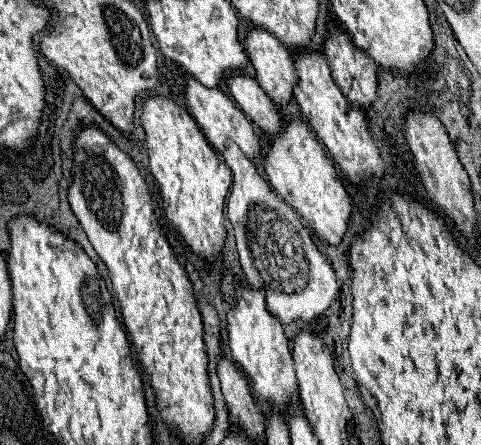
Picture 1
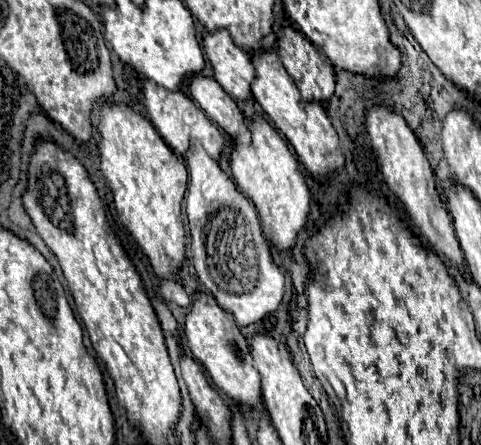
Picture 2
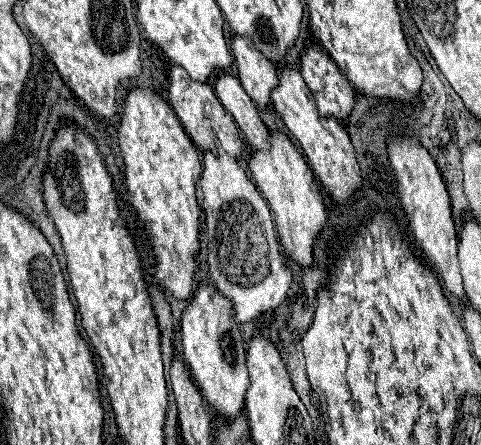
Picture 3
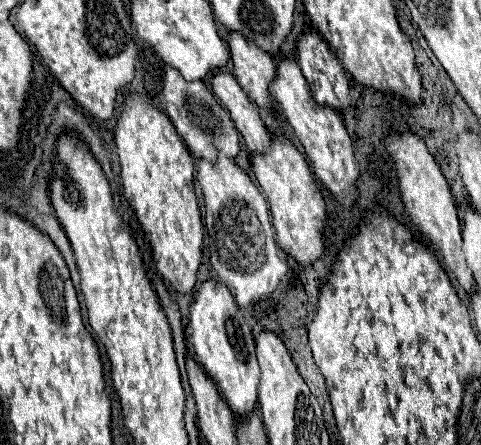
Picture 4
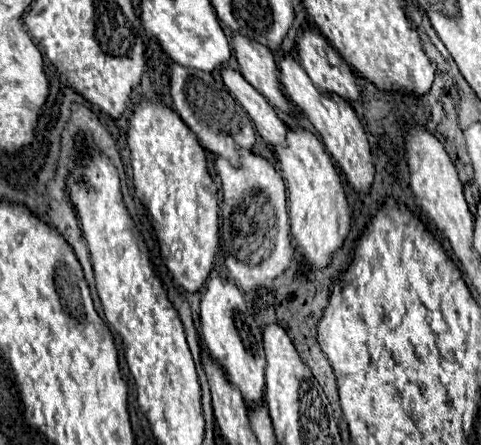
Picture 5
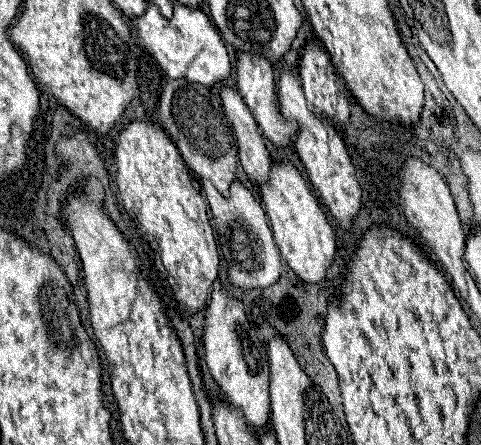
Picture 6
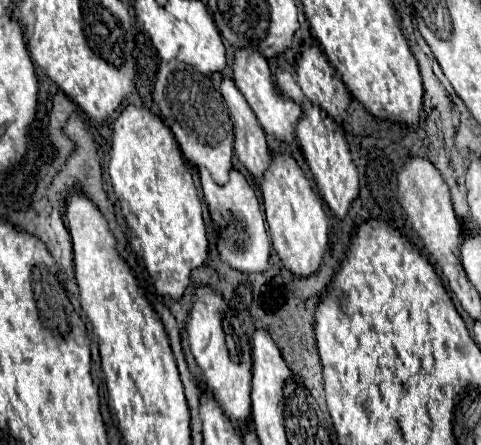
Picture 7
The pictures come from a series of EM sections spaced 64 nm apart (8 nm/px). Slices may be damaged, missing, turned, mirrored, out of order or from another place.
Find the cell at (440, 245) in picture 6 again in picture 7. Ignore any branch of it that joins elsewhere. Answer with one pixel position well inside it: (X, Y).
(424, 195)

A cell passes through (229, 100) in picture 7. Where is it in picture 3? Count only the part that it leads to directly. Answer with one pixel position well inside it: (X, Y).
(231, 93)

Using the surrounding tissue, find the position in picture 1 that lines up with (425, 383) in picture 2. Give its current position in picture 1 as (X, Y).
(463, 387)

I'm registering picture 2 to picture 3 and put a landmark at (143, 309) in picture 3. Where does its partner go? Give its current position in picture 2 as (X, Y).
(144, 317)

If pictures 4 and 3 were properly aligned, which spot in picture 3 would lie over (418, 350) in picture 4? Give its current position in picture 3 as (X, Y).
(412, 365)

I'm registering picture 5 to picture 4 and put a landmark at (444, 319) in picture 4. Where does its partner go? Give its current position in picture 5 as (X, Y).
(462, 322)

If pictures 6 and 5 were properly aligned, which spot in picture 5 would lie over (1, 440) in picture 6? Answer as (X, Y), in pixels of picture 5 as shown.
(21, 409)

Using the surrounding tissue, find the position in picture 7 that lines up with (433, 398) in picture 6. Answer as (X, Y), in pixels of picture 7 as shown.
(421, 385)

